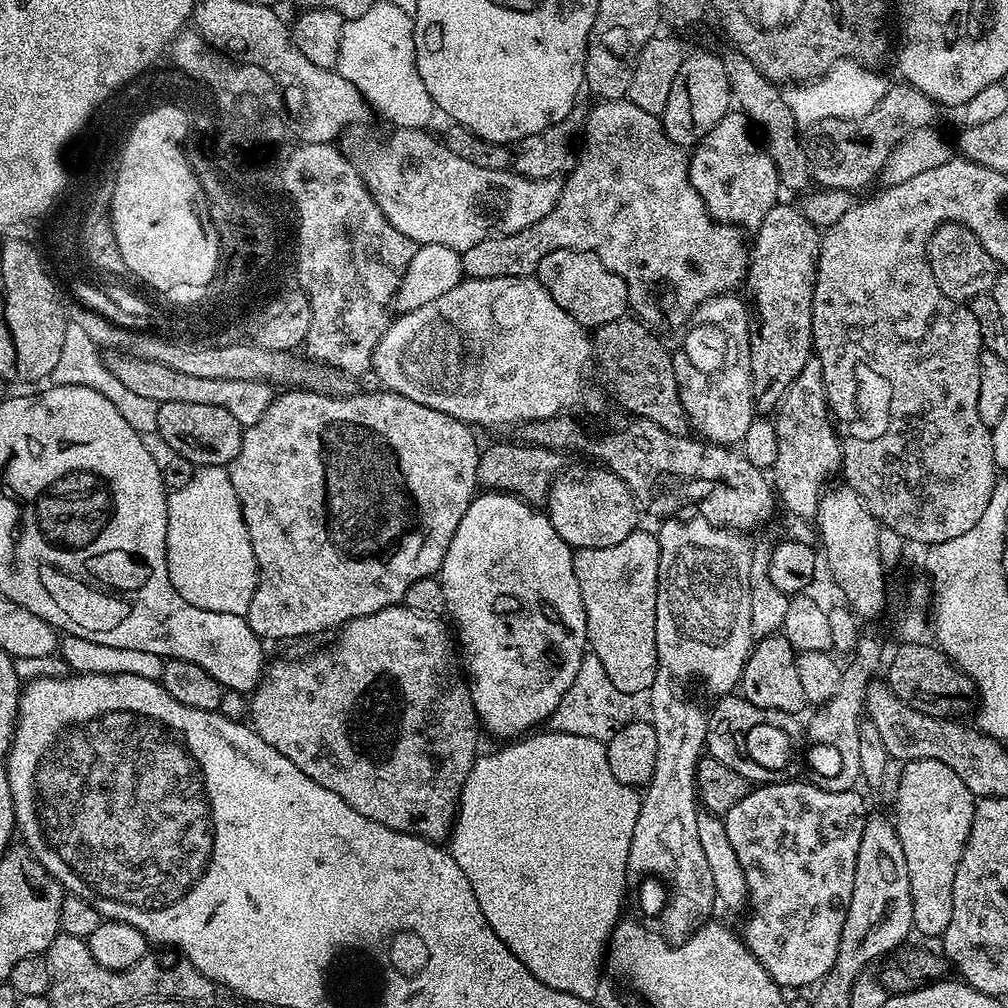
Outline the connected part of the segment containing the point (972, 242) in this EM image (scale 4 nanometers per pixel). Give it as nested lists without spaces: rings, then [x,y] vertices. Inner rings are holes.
[[[945,222],[940,224],[928,239],[928,265],[938,282],[945,301],[971,302],[976,296],[991,293],[995,285],[998,265],[996,259],[982,246],[980,239],[965,224]]]

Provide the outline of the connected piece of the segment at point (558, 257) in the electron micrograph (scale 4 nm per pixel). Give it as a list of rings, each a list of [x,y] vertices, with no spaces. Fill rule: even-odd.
[[[554,250],[538,262],[535,279],[540,285],[574,318],[589,330],[595,330],[615,320],[625,319],[628,307],[628,287],[626,282],[614,270],[610,270],[595,252],[578,250]]]

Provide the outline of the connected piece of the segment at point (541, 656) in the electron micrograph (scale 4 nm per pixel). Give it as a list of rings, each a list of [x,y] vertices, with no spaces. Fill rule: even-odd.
[[[484,490],[470,502],[466,514],[462,514],[462,522],[458,522],[458,530],[454,530],[454,538],[446,550],[446,558],[442,562],[438,579],[442,586],[442,594],[446,594],[446,612],[456,623],[458,648],[462,653],[462,668],[466,673],[468,689],[476,707],[477,717],[485,729],[488,728],[496,736],[504,738],[520,738],[531,733],[537,726],[548,722],[555,708],[562,701],[563,695],[570,690],[575,675],[578,674],[579,663],[582,662],[589,647],[586,630],[586,610],[582,606],[582,594],[578,590],[578,578],[574,578],[573,549],[562,538],[558,538],[558,530],[548,520],[547,515],[539,507],[526,503],[509,492],[493,492]]]

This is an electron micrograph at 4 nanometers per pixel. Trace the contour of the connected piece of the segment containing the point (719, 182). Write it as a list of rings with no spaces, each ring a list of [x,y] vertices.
[[[729,110],[722,122],[691,149],[688,173],[712,219],[722,224],[734,224],[741,230],[760,228],[762,218],[766,218],[781,199],[780,171],[754,135],[748,117],[739,110]]]

